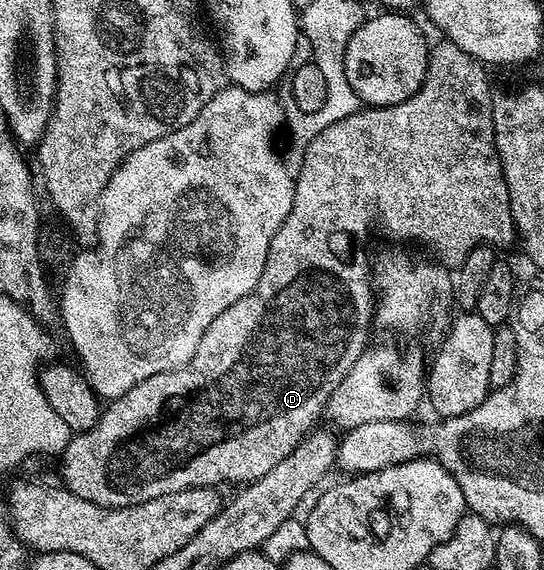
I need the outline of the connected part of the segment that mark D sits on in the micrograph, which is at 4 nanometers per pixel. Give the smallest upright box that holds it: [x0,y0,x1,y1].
[59,40,517,508]

